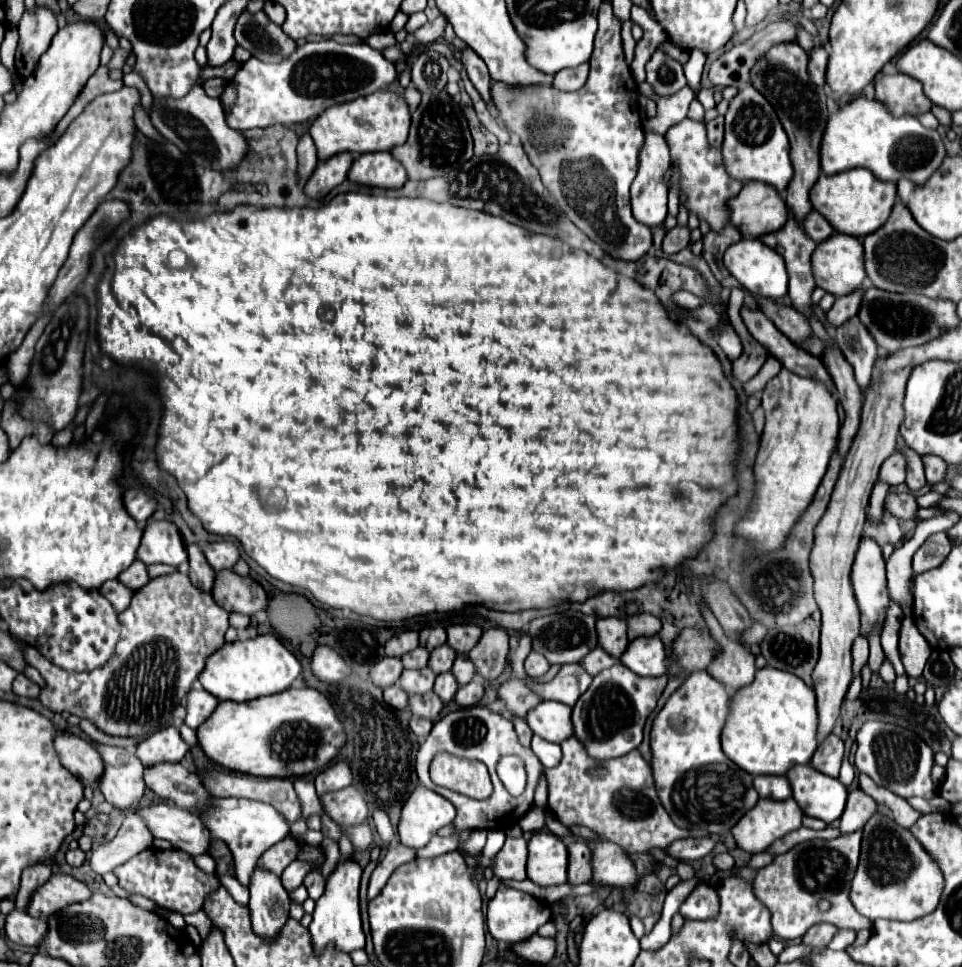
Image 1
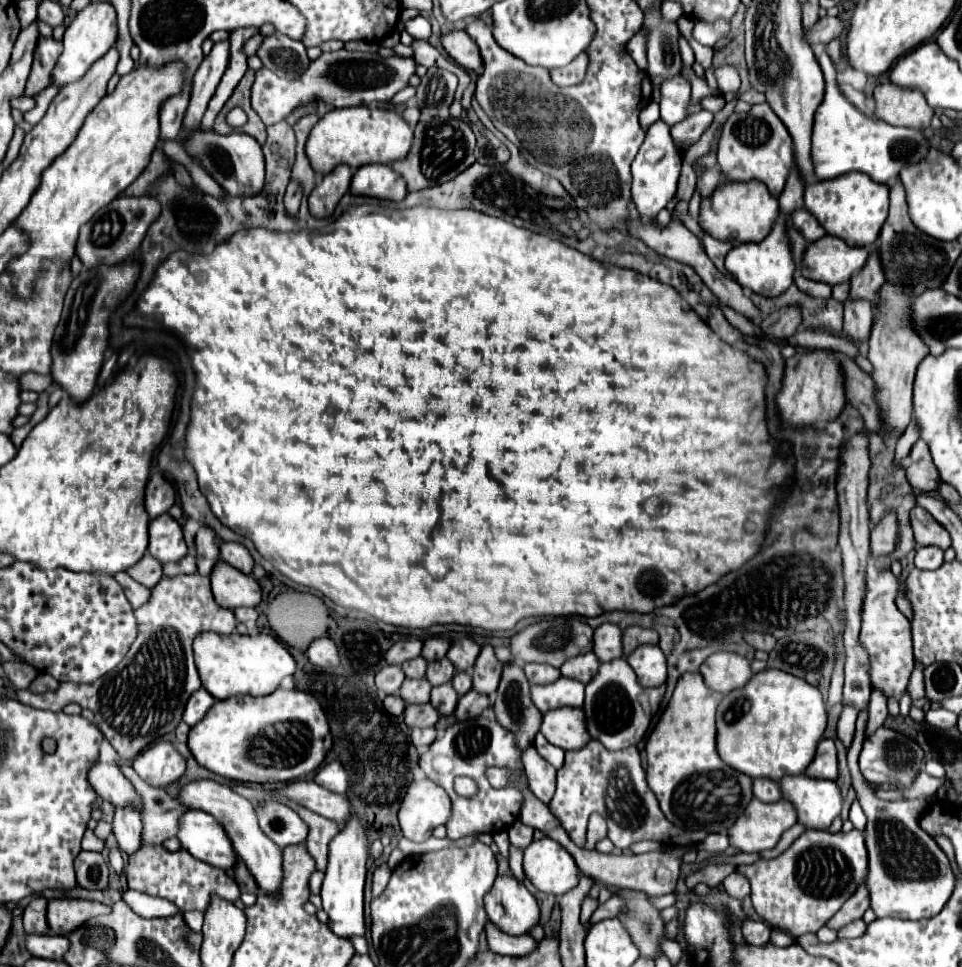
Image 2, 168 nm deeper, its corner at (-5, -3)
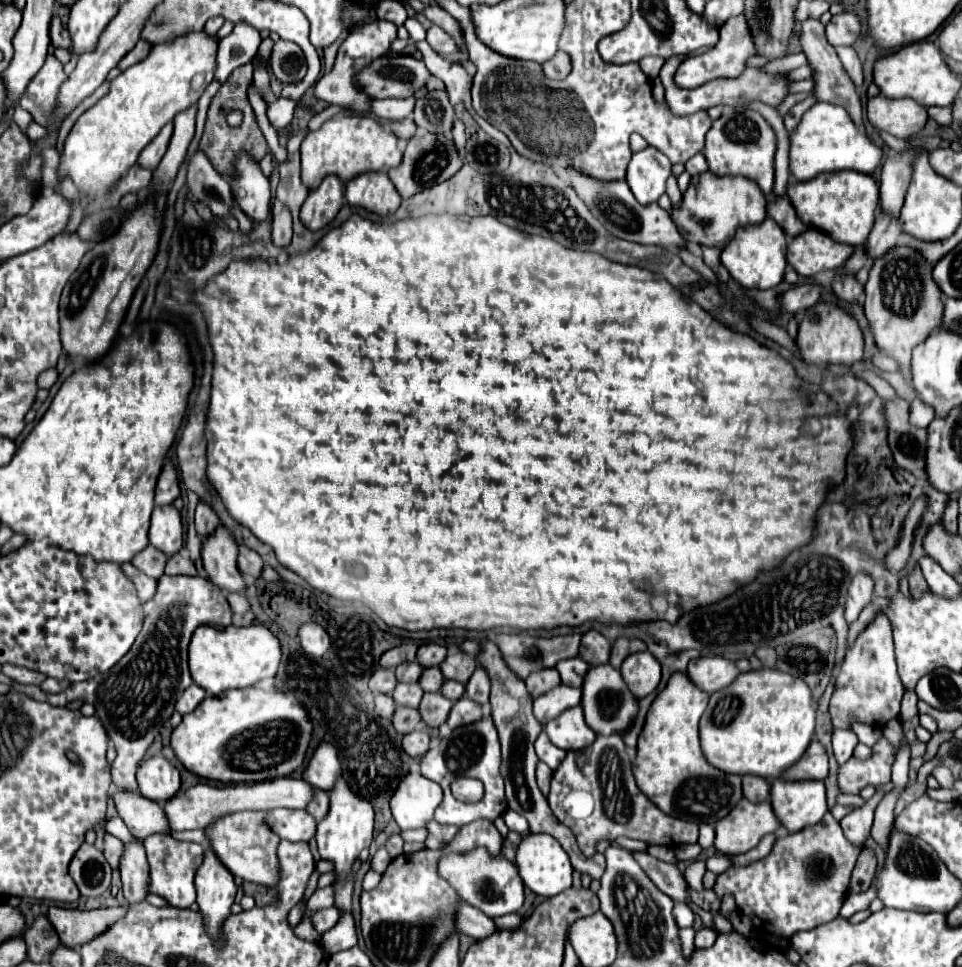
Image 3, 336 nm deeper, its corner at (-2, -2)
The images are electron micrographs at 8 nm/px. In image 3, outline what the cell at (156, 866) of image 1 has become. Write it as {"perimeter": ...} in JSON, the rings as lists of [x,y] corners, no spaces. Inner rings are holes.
{"perimeter":[[[154,834],[144,840],[150,862],[150,892],[164,896],[174,908],[190,908],[196,902],[194,874],[204,858],[204,848],[194,842],[174,840],[170,834]]]}

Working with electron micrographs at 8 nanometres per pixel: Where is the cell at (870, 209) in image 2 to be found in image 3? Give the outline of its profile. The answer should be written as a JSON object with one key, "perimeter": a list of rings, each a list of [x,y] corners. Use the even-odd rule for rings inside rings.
{"perimeter":[[[840,170],[836,174],[818,174],[808,182],[796,182],[788,186],[790,202],[798,218],[810,226],[824,230],[836,242],[862,246],[874,226],[874,210],[878,208],[880,192],[872,176],[854,170]]]}

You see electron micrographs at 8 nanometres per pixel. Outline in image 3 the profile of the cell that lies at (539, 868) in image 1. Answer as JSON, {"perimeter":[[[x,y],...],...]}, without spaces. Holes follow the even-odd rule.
{"perimeter":[[[528,834],[516,854],[516,866],[520,870],[520,878],[526,888],[530,888],[538,896],[556,896],[568,886],[572,886],[572,864],[568,854],[562,850],[560,842],[550,834]]]}

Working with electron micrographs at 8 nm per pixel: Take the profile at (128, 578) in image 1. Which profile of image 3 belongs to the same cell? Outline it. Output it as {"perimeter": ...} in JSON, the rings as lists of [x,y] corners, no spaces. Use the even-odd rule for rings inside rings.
{"perimeter":[[[148,546],[146,550],[142,550],[140,554],[134,556],[132,564],[142,570],[144,574],[152,576],[152,578],[160,578],[164,574],[164,566],[168,562],[168,556],[160,550],[156,550],[154,546]]]}

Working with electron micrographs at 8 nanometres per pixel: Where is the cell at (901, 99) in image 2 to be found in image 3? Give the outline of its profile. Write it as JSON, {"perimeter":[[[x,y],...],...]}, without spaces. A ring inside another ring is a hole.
{"perimeter":[[[884,96],[868,100],[866,116],[876,130],[888,132],[902,140],[908,140],[910,136],[920,132],[928,120],[926,108],[916,104],[912,98],[888,100]]]}

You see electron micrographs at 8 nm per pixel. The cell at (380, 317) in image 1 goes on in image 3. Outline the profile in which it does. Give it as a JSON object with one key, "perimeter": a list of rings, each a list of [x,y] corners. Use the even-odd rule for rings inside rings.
{"perimeter":[[[354,214],[354,216],[350,216],[350,218],[348,218],[348,220],[346,220],[346,224],[342,224],[342,226],[338,226],[338,228],[334,228],[334,230],[330,230],[330,232],[328,232],[328,234],[326,234],[326,236],[324,236],[324,238],[322,238],[322,240],[320,240],[320,242],[318,242],[318,244],[316,244],[316,246],[314,246],[314,248],[312,248],[312,250],[310,250],[310,252],[306,252],[306,254],[298,254],[298,256],[290,256],[290,258],[288,258],[288,262],[286,262],[286,264],[282,264],[282,266],[280,266],[280,264],[270,264],[270,262],[262,262],[262,260],[254,260],[254,262],[244,262],[244,260],[242,260],[242,262],[230,262],[230,266],[228,266],[228,268],[226,268],[226,270],[224,270],[224,272],[222,272],[222,274],[218,274],[218,276],[214,276],[214,278],[212,278],[212,280],[210,280],[210,282],[208,282],[208,284],[206,284],[206,288],[202,288],[202,290],[198,290],[198,292],[196,292],[196,302],[198,302],[198,304],[200,304],[200,306],[202,306],[202,310],[204,310],[204,316],[206,316],[206,322],[208,322],[208,332],[210,332],[210,342],[212,342],[212,348],[214,348],[214,376],[212,376],[212,398],[210,398],[210,408],[208,408],[208,422],[206,422],[206,438],[208,438],[208,478],[210,478],[210,482],[212,482],[212,484],[214,484],[214,486],[216,486],[216,490],[218,490],[218,494],[220,494],[220,496],[222,496],[222,502],[224,502],[224,506],[226,506],[226,508],[228,508],[228,512],[230,512],[230,514],[232,514],[232,516],[234,516],[234,518],[236,518],[236,520],[238,520],[238,522],[240,522],[240,524],[244,524],[244,526],[246,526],[246,528],[250,528],[250,530],[252,530],[252,534],[254,534],[254,536],[256,536],[256,538],[260,538],[260,540],[262,540],[262,542],[266,542],[266,544],[270,544],[270,546],[272,546],[272,548],[274,548],[274,552],[276,552],[276,558],[278,558],[278,560],[280,560],[280,562],[282,562],[282,564],[284,564],[284,566],[286,566],[286,568],[290,568],[290,570],[294,570],[294,572],[296,572],[296,574],[300,574],[300,576],[302,576],[302,578],[304,578],[304,580],[306,580],[306,582],[308,582],[308,584],[310,584],[310,586],[314,586],[314,588],[318,588],[318,590],[322,590],[322,592],[326,592],[326,594],[330,594],[330,596],[334,596],[334,598],[338,598],[338,600],[344,600],[344,602],[362,602],[362,604],[366,604],[366,606],[368,606],[368,608],[370,608],[370,610],[372,610],[372,612],[374,612],[374,614],[378,614],[378,616],[380,616],[380,618],[382,618],[382,620],[384,620],[384,622],[386,622],[386,624],[388,624],[388,626],[396,626],[396,628],[404,628],[404,630],[432,630],[432,628],[464,628],[464,630],[490,630],[490,628],[500,628],[500,626],[510,626],[510,628],[518,628],[518,630],[540,630],[540,628],[544,628],[544,630],[552,630],[552,628],[558,628],[558,626],[580,626],[580,624],[584,624],[584,622],[602,622],[602,624],[622,624],[622,626],[626,626],[626,624],[632,624],[632,622],[650,622],[650,620],[666,620],[666,622],[676,622],[676,620],[678,620],[678,618],[680,618],[680,614],[684,614],[684,612],[688,612],[688,610],[694,610],[694,608],[696,608],[696,606],[708,606],[708,604],[712,604],[712,602],[718,602],[718,600],[724,600],[724,598],[728,598],[728,594],[734,594],[734,592],[736,592],[736,590],[738,590],[738,588],[742,588],[742,586],[744,586],[744,584],[748,584],[748,582],[752,582],[752,578],[754,578],[754,576],[756,576],[756,574],[760,574],[760,570],[772,570],[772,566],[780,566],[780,562],[784,562],[784,558],[786,558],[786,556],[788,556],[788,554],[790,554],[790,552],[792,552],[792,550],[796,550],[796,548],[800,548],[800,546],[806,546],[806,544],[808,544],[808,542],[812,542],[812,534],[814,534],[814,528],[816,528],[816,512],[818,512],[818,510],[820,510],[820,502],[824,502],[824,494],[828,494],[828,486],[832,486],[832,482],[844,482],[844,462],[846,462],[846,456],[848,456],[848,452],[850,452],[850,450],[852,450],[852,446],[854,446],[854,430],[852,430],[852,426],[854,426],[854,424],[856,424],[856,422],[854,422],[854,420],[852,420],[852,418],[850,418],[850,416],[848,416],[848,414],[846,414],[846,412],[844,412],[844,410],[840,410],[840,406],[838,406],[838,404],[836,404],[836,402],[832,402],[832,400],[830,400],[830,398],[828,398],[828,396],[826,396],[826,394],[824,394],[824,392],[822,392],[822,390],[818,390],[818,388],[816,388],[816,386],[812,386],[812,384],[806,384],[806,382],[804,382],[804,380],[802,380],[802,378],[800,378],[800,376],[798,376],[798,374],[796,374],[796,370],[794,370],[794,366],[792,366],[792,364],[790,364],[790,362],[788,362],[788,360],[786,360],[786,358],[782,358],[782,356],[780,356],[780,354],[778,354],[778,352],[776,352],[776,350],[772,350],[772,348],[768,348],[768,346],[764,346],[764,344],[758,344],[758,342],[756,342],[756,340],[754,340],[754,338],[750,338],[750,336],[746,336],[746,334],[740,334],[740,332],[734,332],[734,330],[730,330],[730,328],[726,328],[726,326],[724,326],[724,324],[720,324],[720,322],[716,322],[716,320],[714,320],[714,318],[712,318],[712,316],[710,316],[710,314],[708,314],[708,312],[706,312],[706,310],[702,310],[702,308],[700,308],[700,306],[698,306],[698,304],[694,304],[694,302],[690,302],[690,300],[686,300],[686,298],[684,298],[684,296],[682,296],[682,294],[680,294],[680,290],[676,290],[676,288],[674,288],[674,286],[672,286],[672,284],[668,284],[668,280],[666,280],[666,278],[662,278],[662,276],[660,276],[660,274],[652,274],[652,272],[650,272],[650,270],[646,270],[646,268],[638,268],[638,266],[626,266],[626,264],[618,264],[618,262],[612,262],[612,260],[608,260],[608,258],[604,258],[604,256],[602,256],[602,254],[592,254],[592,252],[576,252],[576,250],[570,250],[570,248],[564,248],[564,246],[562,246],[562,244],[558,244],[558,242],[554,242],[554,240],[550,240],[550,238],[544,238],[544,236],[528,236],[528,234],[524,234],[524,232],[520,232],[520,230],[516,230],[516,228],[510,228],[510,226],[504,226],[504,224],[502,224],[502,222],[496,222],[496,218],[492,218],[492,216],[478,216],[478,218],[468,218],[468,216],[452,216],[452,214],[442,214],[442,216],[422,216],[422,218],[406,218],[406,220],[400,220],[400,222],[396,222],[396,224],[376,224],[376,222],[370,222],[370,220],[366,220],[366,218],[360,218],[360,216],[358,216],[358,214]],[[810,418],[818,418],[818,420],[822,420],[822,426],[808,426],[808,424],[806,424],[806,420],[810,420]],[[658,596],[660,596],[660,598],[664,598],[664,600],[666,600],[666,604],[668,604],[668,608],[666,608],[666,610],[664,610],[664,612],[658,612],[658,610],[656,610],[656,608],[654,608],[654,606],[652,606],[652,600],[654,600],[654,598],[658,598]]]}

